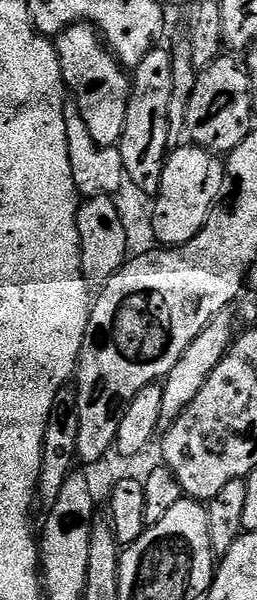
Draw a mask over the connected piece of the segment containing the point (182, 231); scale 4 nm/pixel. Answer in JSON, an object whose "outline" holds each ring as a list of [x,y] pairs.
{"outline":[[[177,146],[170,151],[165,161],[161,191],[152,201],[155,238],[161,246],[191,242],[191,238],[205,227],[209,213],[218,203],[221,187],[227,184],[227,168],[220,155],[208,152],[206,148],[185,147]]]}

